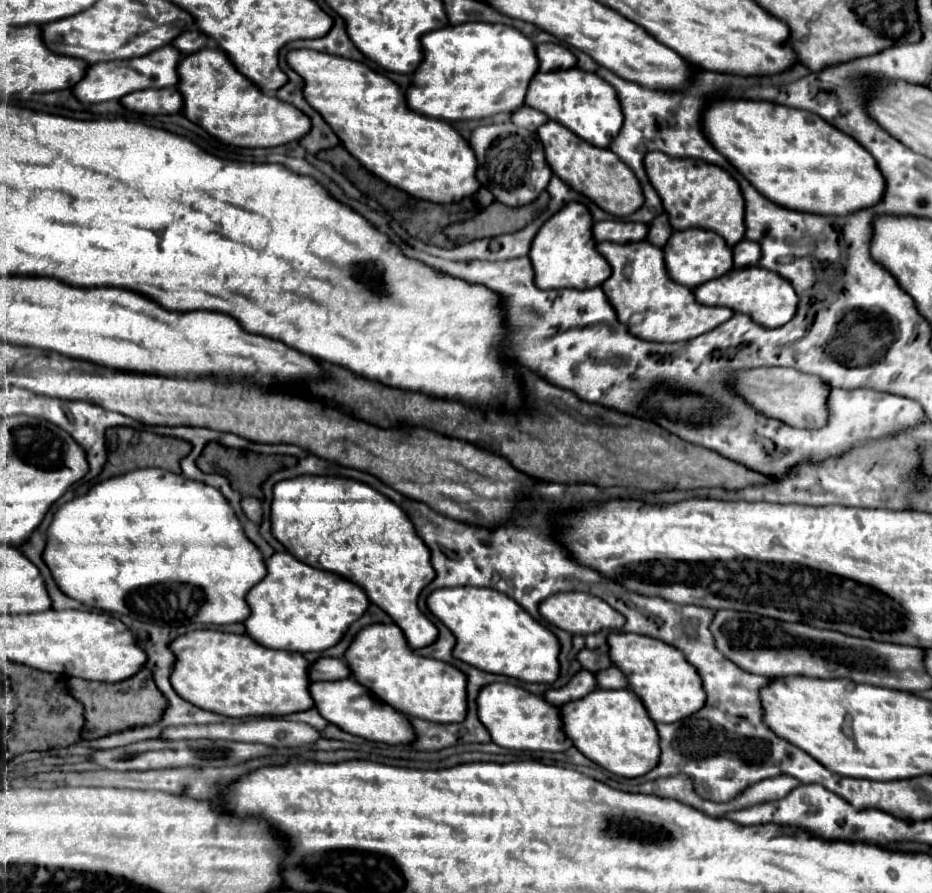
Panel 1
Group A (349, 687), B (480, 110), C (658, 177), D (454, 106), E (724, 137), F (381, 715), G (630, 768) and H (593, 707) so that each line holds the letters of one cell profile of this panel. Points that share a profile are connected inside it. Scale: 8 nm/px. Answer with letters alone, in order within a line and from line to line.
A F
B D
C
E
G H

